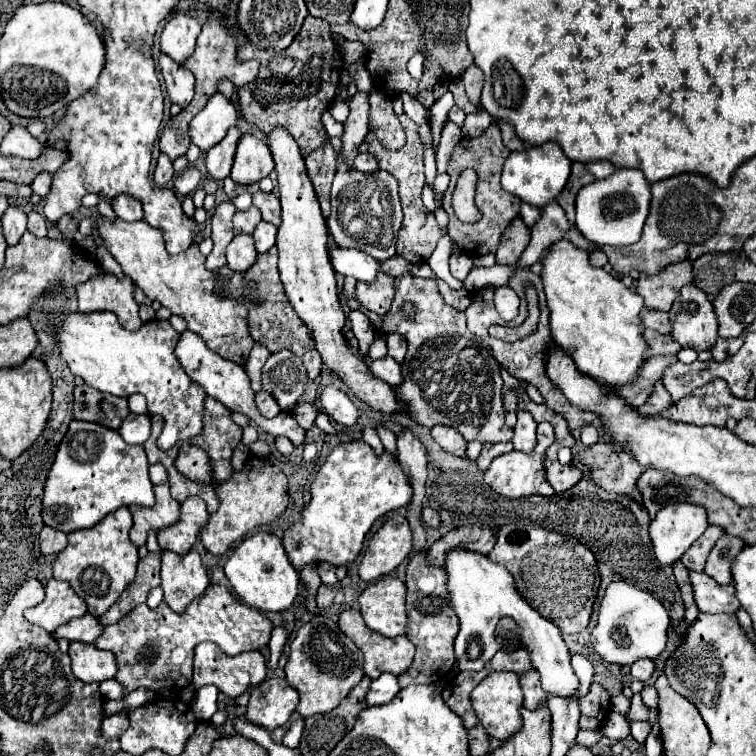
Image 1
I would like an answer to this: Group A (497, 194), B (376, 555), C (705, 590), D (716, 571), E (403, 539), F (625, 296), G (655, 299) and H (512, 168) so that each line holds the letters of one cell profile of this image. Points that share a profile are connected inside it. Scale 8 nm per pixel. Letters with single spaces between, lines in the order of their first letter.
A
B E
C
D
F
G
H

